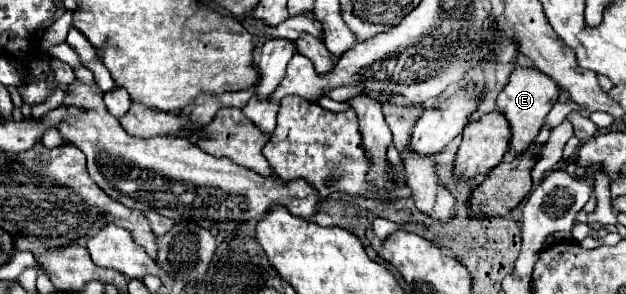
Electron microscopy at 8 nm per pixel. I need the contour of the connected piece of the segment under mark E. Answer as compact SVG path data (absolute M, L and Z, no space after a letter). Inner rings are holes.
M516 67L512 71L508 85L500 91L498 101L496 101L498 109L506 115L512 129L510 153L520 155L522 151L528 149L528 145L534 141L540 127L544 125L544 117L548 115L552 105L558 101L558 97L560 97L560 87L554 83L554 79L550 79L536 67Z

